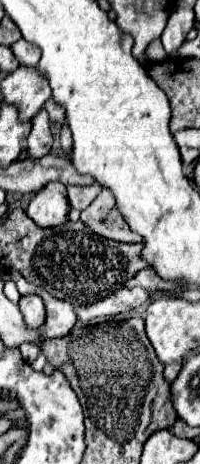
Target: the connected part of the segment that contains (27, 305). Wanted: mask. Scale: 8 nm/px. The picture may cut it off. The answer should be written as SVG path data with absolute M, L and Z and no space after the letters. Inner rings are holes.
M36 294L22 296L18 306L20 306L20 312L22 312L28 328L40 328L44 324L46 312L44 312L44 304L42 304L40 296L36 296Z

